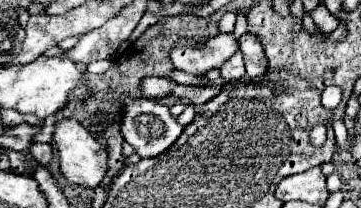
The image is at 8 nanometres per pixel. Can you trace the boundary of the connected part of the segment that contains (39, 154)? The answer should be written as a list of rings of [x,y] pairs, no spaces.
[[[34,143],[30,147],[30,155],[34,155],[34,159],[40,161],[42,165],[48,165],[52,159],[52,145],[50,143]]]

